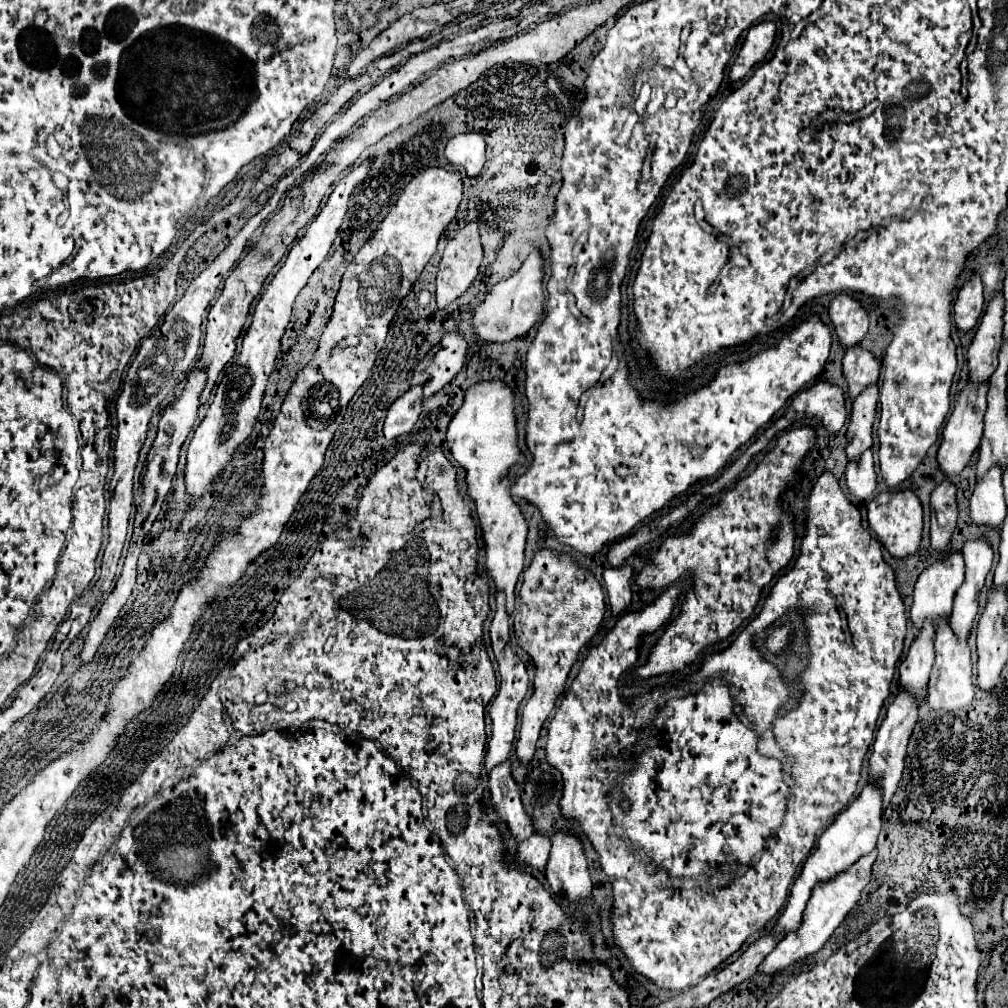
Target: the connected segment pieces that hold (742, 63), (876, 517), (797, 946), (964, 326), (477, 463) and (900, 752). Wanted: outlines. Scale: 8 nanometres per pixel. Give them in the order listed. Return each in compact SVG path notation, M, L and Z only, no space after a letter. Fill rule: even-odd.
M763 20L747 32L745 42L739 50L739 56L731 66L731 72L729 72L731 80L743 80L767 56L767 52L775 42L775 32L777 32L777 26L773 20Z
M887 490L877 494L867 504L867 520L875 536L881 544L895 556L903 558L917 552L921 544L921 528L923 528L923 508L913 490Z
M869 852L867 856L859 858L847 872L843 872L843 876L835 876L835 880L827 880L827 884L819 884L819 888L815 888L815 892L811 892L811 900L807 902L807 908L803 914L803 924L799 926L799 932L789 932L775 946L775 950L765 958L765 962L759 966L759 972L771 974L771 972L783 970L789 964L821 950L821 946L829 940L833 930L843 922L845 906L855 906L855 898L861 898L861 890L871 880L871 866L873 866L875 858L877 858L877 852Z
M977 274L971 276L971 280L967 280L959 290L957 290L957 298L953 302L953 316L955 316L955 324L959 330L967 332L971 330L979 316L983 314L983 284L979 280Z
M485 380L477 382L467 388L463 406L453 414L447 430L447 444L457 460L459 466L465 468L467 472L467 486L469 486L469 496L475 500L477 506L477 516L479 524L483 530L483 540L485 540L485 550L487 550L487 572L493 576L495 586L501 588L507 596L507 610L513 612L515 604L515 584L517 578L523 570L523 558L525 558L525 538L527 538L527 520L521 514L519 504L511 498L511 478L509 472L511 468L523 458L519 444L517 444L517 418L515 418L515 402L513 402L513 392L503 380Z
M899 688L895 700L887 708L887 716L885 716L883 724L877 730L877 738L875 738L875 744L873 744L873 754L871 754L871 760L869 760L869 776L875 778L875 780L881 780L885 808L889 806L889 800L893 798L893 794L897 790L897 782L899 782L901 772L903 772L905 748L907 748L909 736L915 728L917 714L919 714L919 710L915 708L915 700L911 700L911 696L907 696L907 692L903 692L903 688Z

